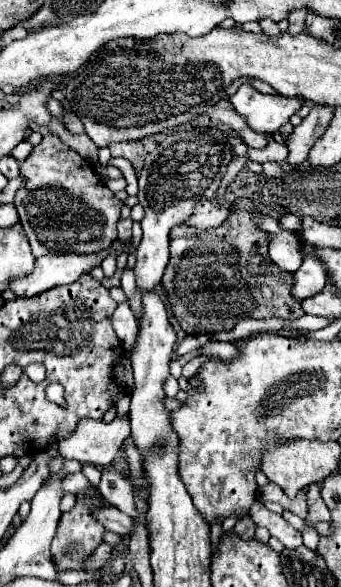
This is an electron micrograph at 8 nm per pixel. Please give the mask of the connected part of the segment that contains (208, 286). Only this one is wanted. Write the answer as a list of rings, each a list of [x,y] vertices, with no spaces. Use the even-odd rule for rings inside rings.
[[[237,198],[227,220],[219,228],[195,230],[189,226],[179,226],[171,230],[171,260],[165,268],[161,286],[167,294],[173,316],[177,318],[185,334],[215,334],[221,330],[231,330],[243,318],[265,320],[275,316],[283,320],[295,320],[305,314],[301,310],[301,304],[297,304],[291,296],[293,274],[275,268],[275,264],[267,256],[267,234],[253,224],[247,206],[251,206],[251,200]]]

